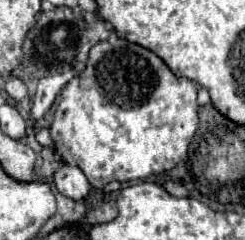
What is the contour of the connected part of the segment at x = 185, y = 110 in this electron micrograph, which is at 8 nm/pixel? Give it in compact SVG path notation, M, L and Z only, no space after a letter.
M119 37L91 47L87 67L79 75L75 93L69 93L69 83L63 87L55 119L51 125L51 137L63 161L75 165L85 173L89 183L97 189L111 181L139 181L151 175L173 169L177 163L187 159L189 143L197 131L197 87L185 77L177 77L171 69L149 49L129 43Z

